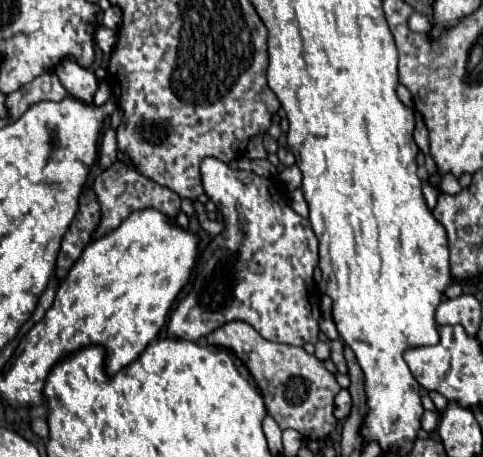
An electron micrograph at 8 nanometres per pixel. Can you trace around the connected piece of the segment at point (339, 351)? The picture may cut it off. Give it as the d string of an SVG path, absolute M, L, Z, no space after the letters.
M340 339L328 341L328 345L330 345L330 361L336 365L336 369L340 373L346 373L348 367L346 367L346 359L344 359L344 345L342 345L342 341Z

